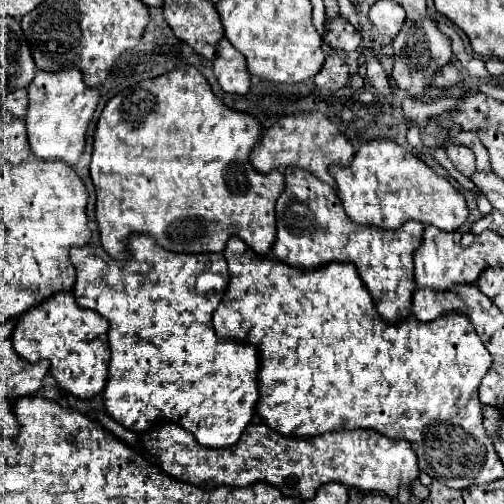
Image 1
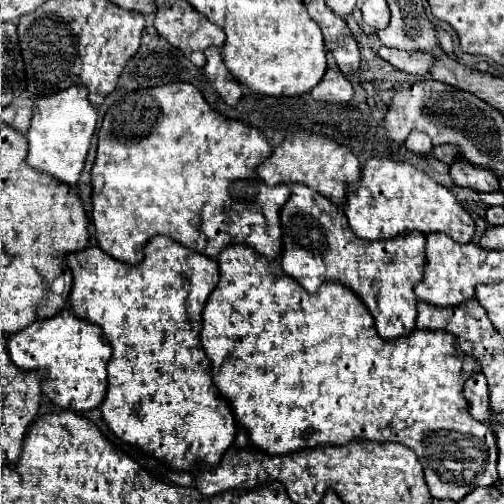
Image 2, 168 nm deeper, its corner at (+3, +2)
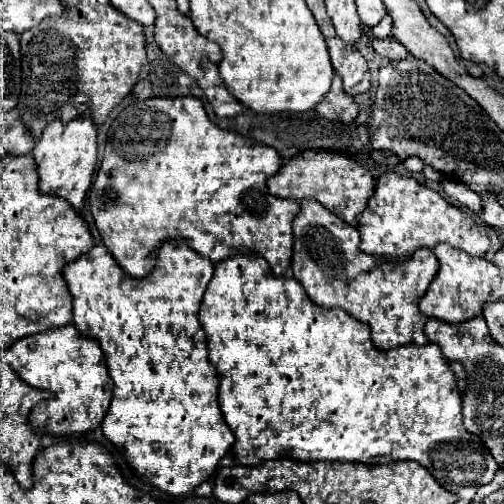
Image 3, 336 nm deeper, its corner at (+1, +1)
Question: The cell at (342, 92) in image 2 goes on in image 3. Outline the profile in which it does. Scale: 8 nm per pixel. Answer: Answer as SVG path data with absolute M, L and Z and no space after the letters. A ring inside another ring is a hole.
M334 75L332 87L326 93L326 97L316 105L316 111L320 117L324 119L340 119L344 123L350 123L356 119L360 107L354 101L354 97L350 97L344 89L342 89L342 81L338 75Z

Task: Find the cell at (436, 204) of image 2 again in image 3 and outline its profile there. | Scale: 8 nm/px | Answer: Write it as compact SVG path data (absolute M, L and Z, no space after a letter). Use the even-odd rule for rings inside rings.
M384 173L376 179L374 195L368 199L366 209L358 217L360 249L370 255L406 257L418 247L434 247L448 243L466 251L472 257L484 257L490 239L484 225L476 223L470 213L464 213L456 205L448 203L436 191L416 181L414 177L402 177L398 173Z

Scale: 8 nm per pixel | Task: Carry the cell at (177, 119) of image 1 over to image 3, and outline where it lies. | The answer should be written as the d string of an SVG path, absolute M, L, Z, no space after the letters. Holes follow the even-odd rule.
M150 97L128 105L112 121L104 159L90 193L90 211L104 245L118 265L134 277L146 277L152 271L156 263L154 251L166 239L184 241L214 263L236 253L260 253L270 263L272 273L282 277L290 267L292 217L296 217L300 205L268 193L266 179L274 175L280 165L282 161L274 147L214 125L200 99Z

